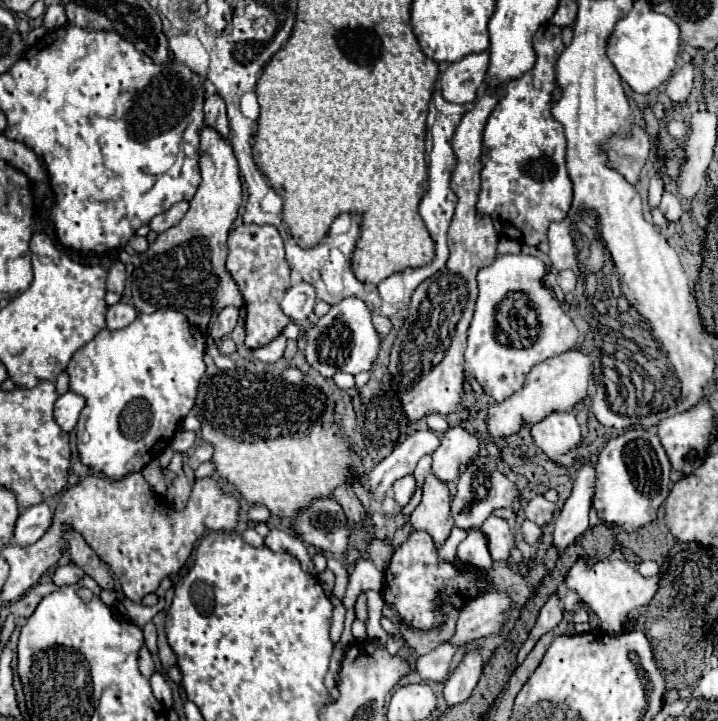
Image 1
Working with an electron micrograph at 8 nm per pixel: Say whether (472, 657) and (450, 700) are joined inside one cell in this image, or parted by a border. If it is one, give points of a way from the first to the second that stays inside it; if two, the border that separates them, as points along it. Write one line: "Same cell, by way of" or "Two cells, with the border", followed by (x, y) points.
Same cell, by way of (458, 677)

